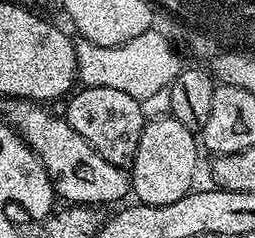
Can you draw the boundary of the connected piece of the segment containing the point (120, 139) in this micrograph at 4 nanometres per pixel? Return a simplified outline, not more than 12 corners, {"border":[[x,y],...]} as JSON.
{"border":[[84,86],[63,116],[128,170],[147,120],[140,100]]}

